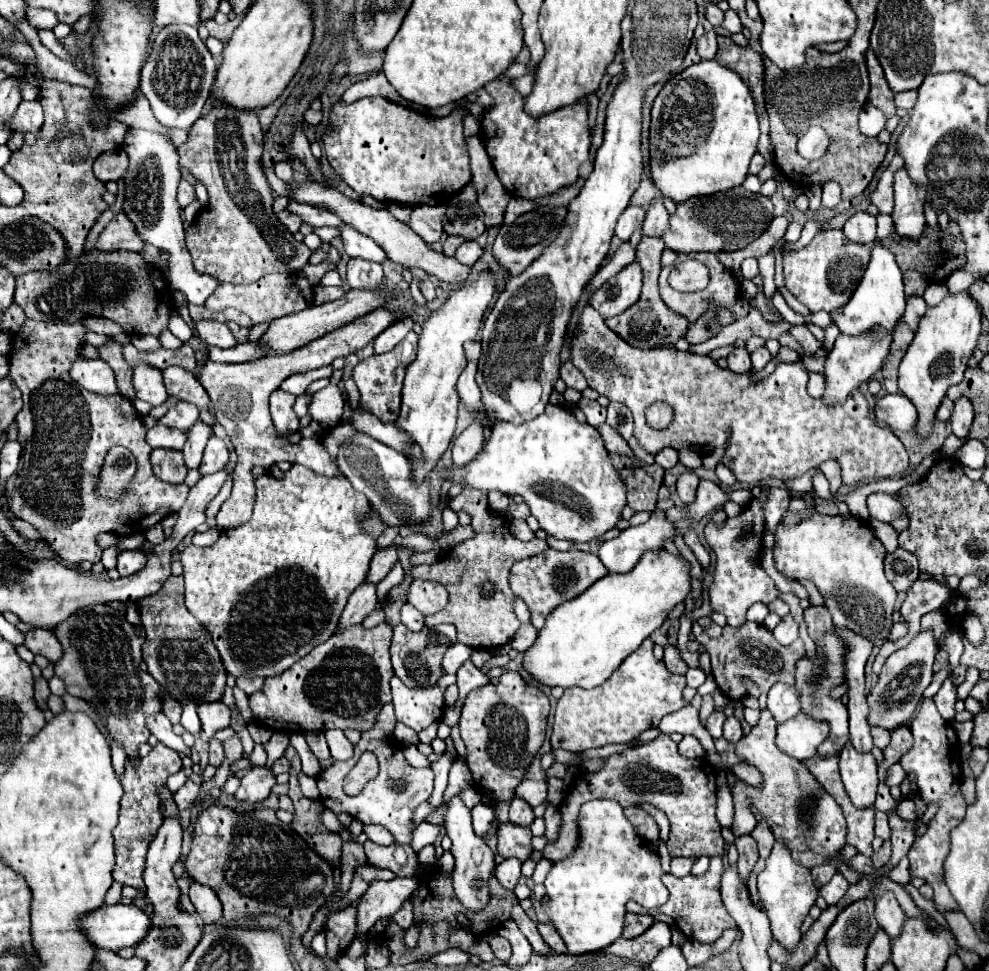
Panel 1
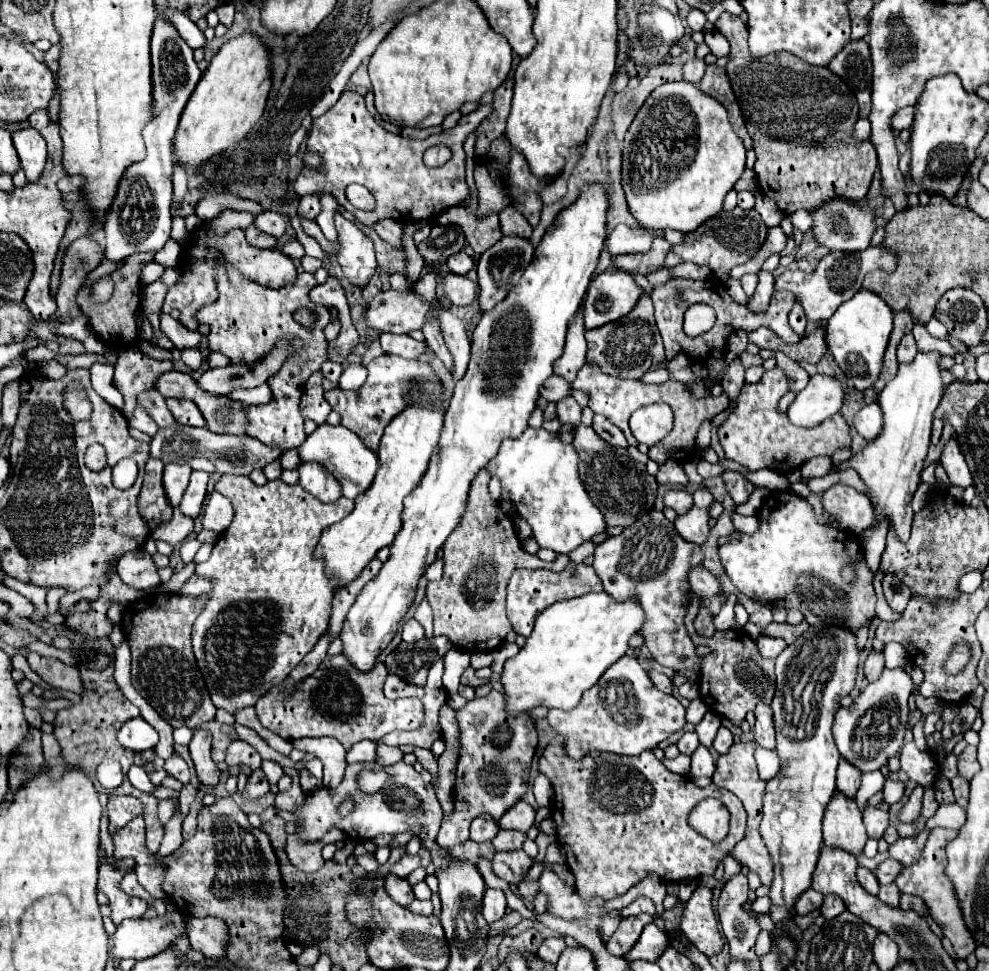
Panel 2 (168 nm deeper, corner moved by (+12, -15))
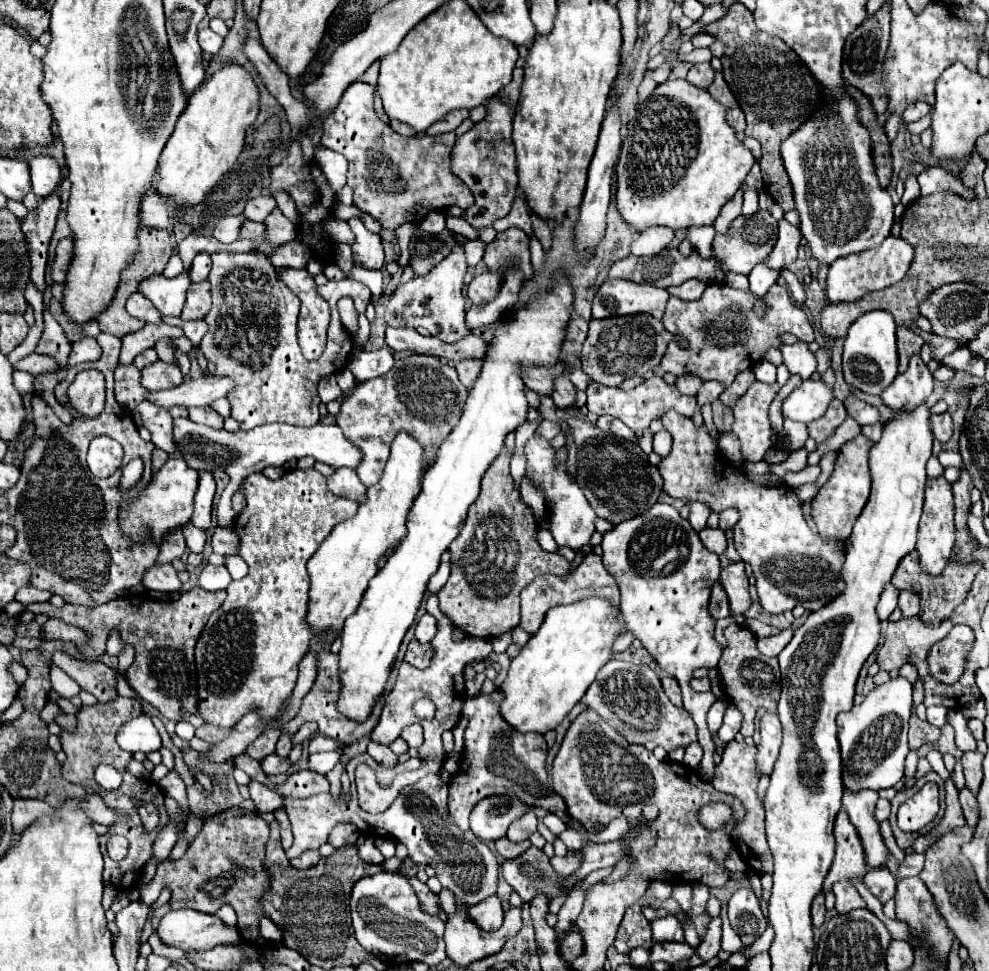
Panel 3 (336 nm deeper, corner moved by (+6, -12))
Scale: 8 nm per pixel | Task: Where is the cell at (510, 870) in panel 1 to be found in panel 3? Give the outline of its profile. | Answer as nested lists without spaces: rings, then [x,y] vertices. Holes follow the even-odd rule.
[[[490,896],[482,902],[478,902],[476,906],[470,906],[470,916],[484,930],[498,930],[504,920],[504,910],[502,910],[498,896]]]

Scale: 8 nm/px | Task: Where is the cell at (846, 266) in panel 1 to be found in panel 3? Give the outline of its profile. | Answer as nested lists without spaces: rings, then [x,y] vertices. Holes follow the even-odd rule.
[[[888,236],[880,246],[872,248],[872,250],[842,256],[834,264],[830,264],[830,268],[828,268],[826,302],[828,304],[854,302],[860,296],[864,296],[866,292],[882,290],[892,284],[898,284],[906,276],[906,272],[912,264],[912,258],[914,258],[914,248],[908,242],[904,242],[902,238],[894,238],[894,236]]]

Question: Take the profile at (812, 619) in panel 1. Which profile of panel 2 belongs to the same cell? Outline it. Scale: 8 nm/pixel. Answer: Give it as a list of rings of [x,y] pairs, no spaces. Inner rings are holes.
[[[802,621],[800,625],[770,623],[768,627],[760,629],[760,633],[762,633],[762,635],[768,635],[768,637],[780,637],[780,639],[784,639],[786,643],[792,643],[792,641],[796,641],[796,637],[802,635],[806,629],[808,629],[808,623],[806,623],[806,621]]]

